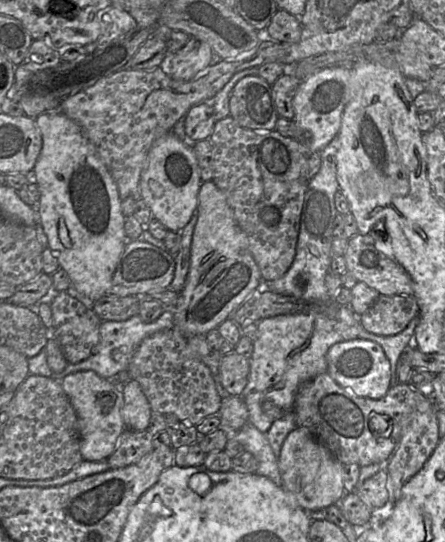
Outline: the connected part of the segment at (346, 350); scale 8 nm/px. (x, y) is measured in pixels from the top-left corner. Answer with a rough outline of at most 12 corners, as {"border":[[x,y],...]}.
{"border":[[354,339],[331,346],[327,372],[359,397],[391,387],[382,347]]}

